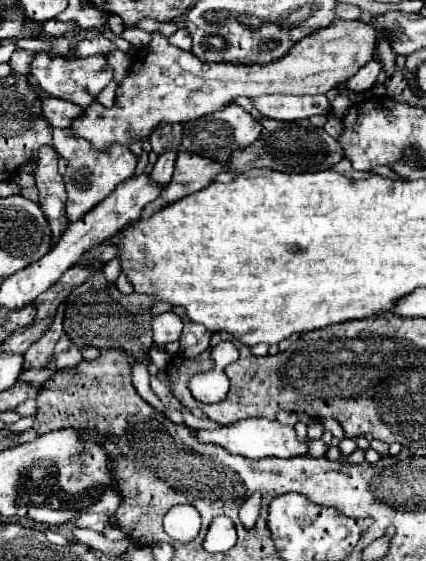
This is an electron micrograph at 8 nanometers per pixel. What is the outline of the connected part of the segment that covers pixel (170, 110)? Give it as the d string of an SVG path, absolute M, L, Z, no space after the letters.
M336 19L332 25L328 25L320 31L314 31L308 37L300 39L288 51L288 55L284 55L272 63L264 63L264 65L206 63L206 61L200 61L198 57L194 57L190 51L182 51L182 49L170 45L168 39L160 31L152 33L152 39L144 49L148 53L136 55L132 67L130 67L130 73L126 75L124 83L116 89L114 107L106 109L102 105L92 103L84 111L84 117L80 117L80 121L76 121L76 125L72 125L76 137L88 139L96 149L106 149L112 143L128 145L130 137L144 139L162 123L184 123L184 121L192 121L192 119L222 111L224 105L230 105L240 95L254 99L260 95L318 95L318 93L326 93L334 85L340 85L348 77L352 77L352 73L356 73L356 69L364 67L368 63L368 59L374 57L374 53L376 53L376 29L364 21L340 21L340 19Z

